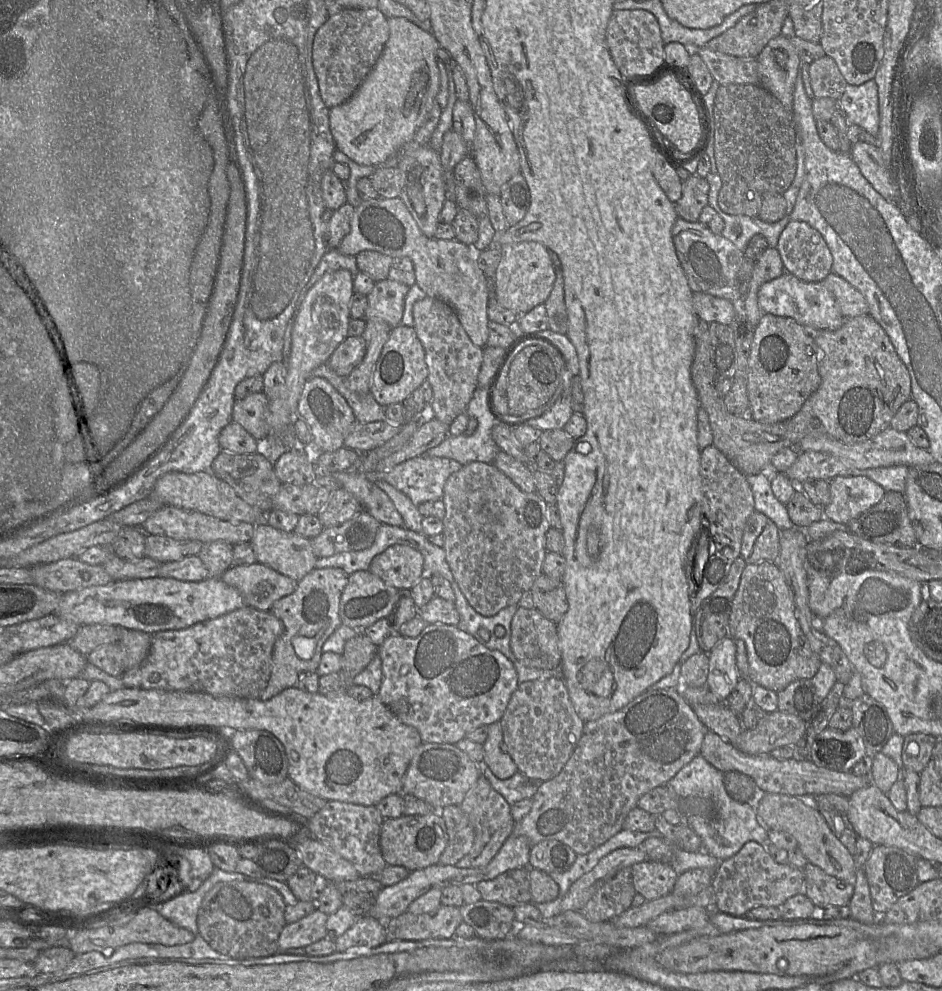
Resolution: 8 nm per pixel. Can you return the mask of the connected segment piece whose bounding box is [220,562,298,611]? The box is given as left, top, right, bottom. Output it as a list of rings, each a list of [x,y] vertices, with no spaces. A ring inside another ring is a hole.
[[[258,562],[231,566],[220,578],[239,591],[246,606],[260,611],[270,611],[277,600],[292,594],[298,584],[292,578]]]

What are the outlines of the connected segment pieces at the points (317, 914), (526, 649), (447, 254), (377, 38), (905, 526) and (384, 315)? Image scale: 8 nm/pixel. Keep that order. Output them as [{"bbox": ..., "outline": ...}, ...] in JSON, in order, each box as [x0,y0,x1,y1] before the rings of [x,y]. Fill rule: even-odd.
[{"bbox":[279,909,328,948],"outline":[[[315,909],[302,919],[286,924],[279,937],[279,948],[305,948],[327,936],[328,915]]]},{"bbox":[510,607,561,667],"outline":[[[518,607],[511,621],[510,648],[525,666],[561,667],[557,625],[536,608]]]},{"bbox":[337,198,489,347],"outline":[[[377,198],[362,201],[355,209],[350,232],[343,238],[337,250],[348,256],[373,250],[392,258],[408,257],[415,270],[416,285],[427,296],[449,304],[472,343],[486,347],[488,339],[489,281],[478,267],[477,252],[456,239],[440,240],[426,237],[419,229],[401,198]]]},{"bbox":[313,8,390,108],"outline":[[[343,8],[330,16],[314,38],[313,67],[324,104],[334,108],[358,89],[379,59],[390,36],[388,18],[379,8]]]},{"bbox":[847,491,918,546],"outline":[[[886,491],[880,502],[851,520],[847,527],[852,534],[874,543],[918,546],[904,493]]]},{"bbox":[365,278,409,327],"outline":[[[390,278],[379,281],[368,294],[365,319],[381,319],[390,327],[401,324],[409,287]]]}]

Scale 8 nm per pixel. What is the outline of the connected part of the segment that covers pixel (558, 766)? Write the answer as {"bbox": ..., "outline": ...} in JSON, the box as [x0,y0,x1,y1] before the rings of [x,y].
{"bbox":[499,677,584,781],"outline":[[[550,677],[518,684],[499,720],[505,750],[518,770],[533,781],[555,778],[575,750],[584,721],[577,715],[563,678]]]}

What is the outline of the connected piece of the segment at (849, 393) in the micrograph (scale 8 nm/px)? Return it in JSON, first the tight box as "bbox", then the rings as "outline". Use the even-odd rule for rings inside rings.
{"bbox":[691,314,912,475],"outline":[[[869,314],[845,319],[837,330],[813,333],[820,351],[819,388],[790,419],[763,424],[748,415],[729,413],[715,389],[710,361],[709,323],[698,320],[691,379],[700,406],[708,415],[713,445],[744,475],[767,473],[772,457],[783,448],[797,448],[806,436],[827,435],[846,444],[865,442],[888,427],[903,403],[912,399],[911,377],[889,336]]]}

